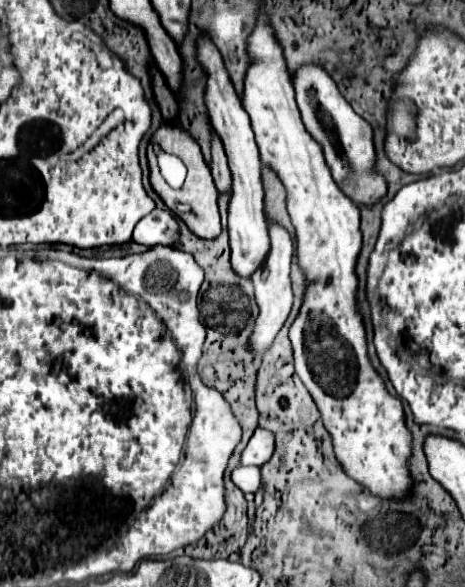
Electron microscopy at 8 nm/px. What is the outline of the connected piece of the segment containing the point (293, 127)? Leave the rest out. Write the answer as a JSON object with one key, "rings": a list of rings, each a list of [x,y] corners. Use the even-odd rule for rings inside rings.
{"rings":[[[263,17],[257,23],[253,35],[249,37],[249,55],[253,63],[245,77],[243,107],[251,117],[251,127],[255,133],[255,141],[259,145],[261,161],[271,169],[275,169],[275,173],[281,177],[283,185],[287,187],[287,211],[297,231],[297,257],[299,257],[299,265],[303,267],[309,279],[303,307],[289,329],[289,339],[295,351],[295,371],[305,383],[305,387],[309,389],[311,397],[315,399],[323,415],[323,423],[333,437],[335,455],[343,465],[343,469],[347,471],[347,475],[359,481],[363,487],[367,487],[373,495],[379,497],[405,495],[405,491],[411,487],[411,477],[407,471],[407,459],[411,455],[411,433],[405,427],[401,401],[387,393],[383,379],[375,373],[375,369],[369,363],[365,329],[355,301],[355,291],[357,291],[355,261],[361,251],[359,209],[333,181],[319,143],[315,143],[315,139],[307,133],[301,121],[299,107],[295,103],[295,89],[289,79],[287,67],[283,63],[281,47],[273,31],[263,21]]]}

